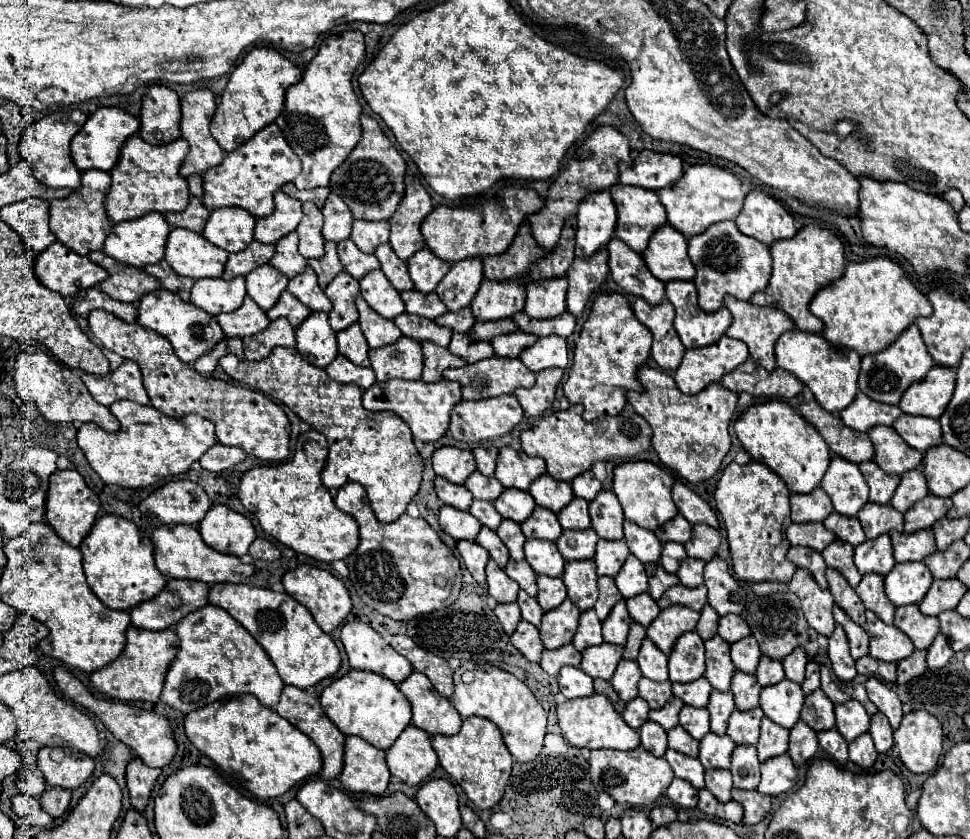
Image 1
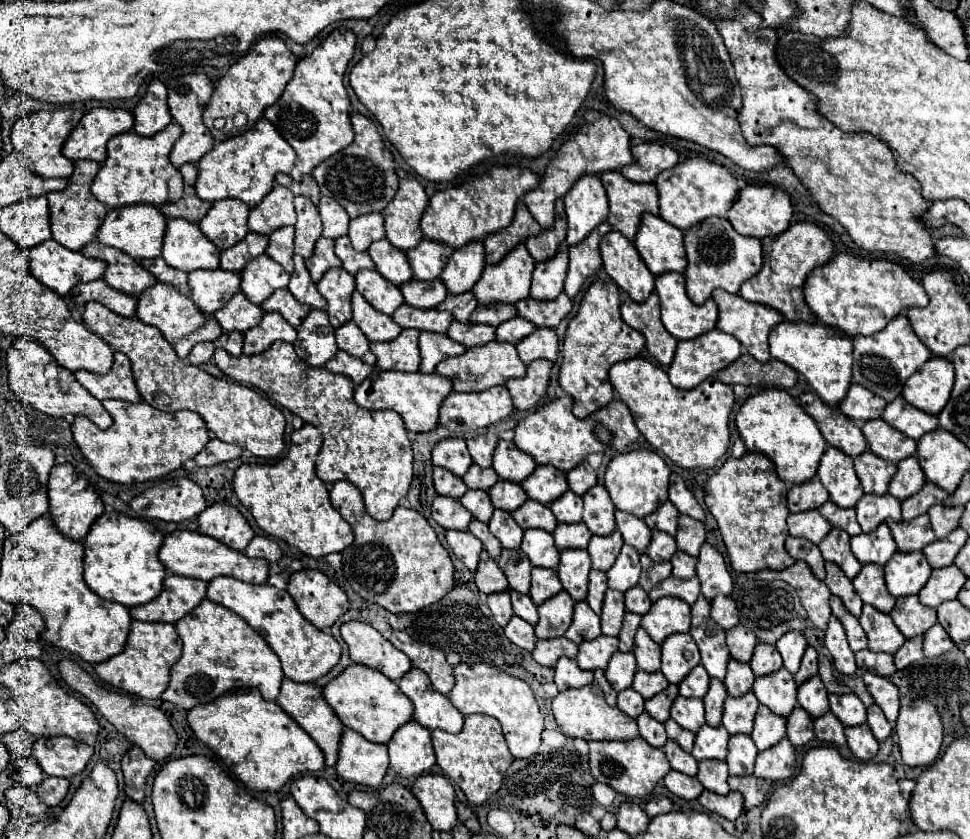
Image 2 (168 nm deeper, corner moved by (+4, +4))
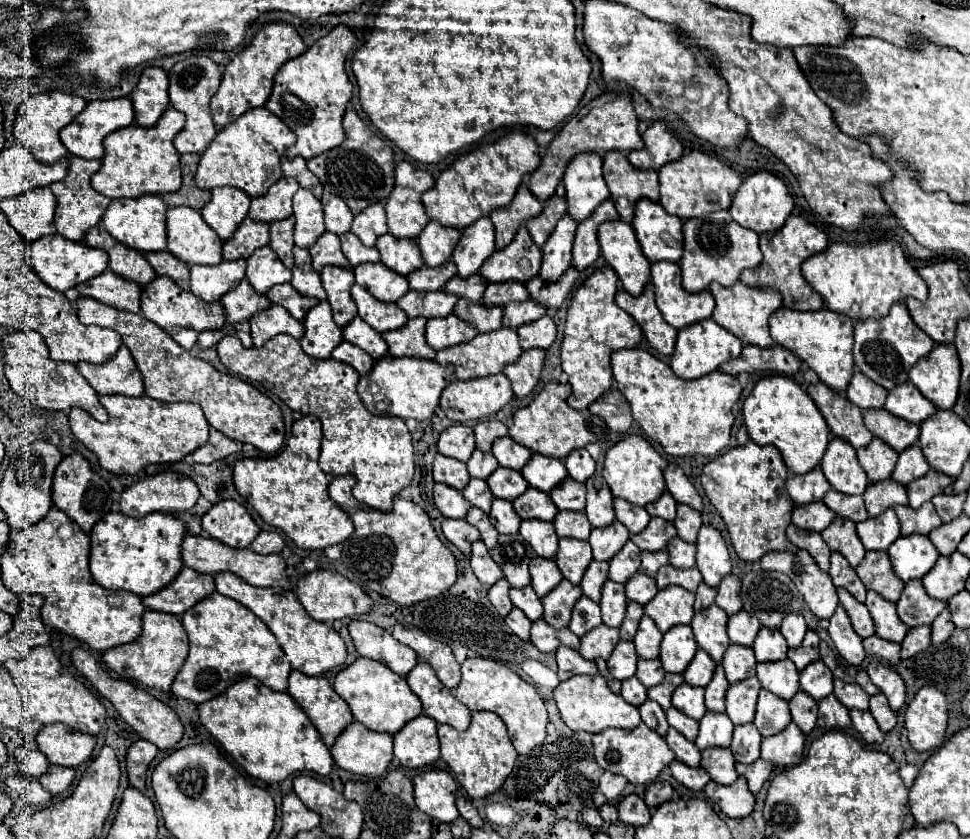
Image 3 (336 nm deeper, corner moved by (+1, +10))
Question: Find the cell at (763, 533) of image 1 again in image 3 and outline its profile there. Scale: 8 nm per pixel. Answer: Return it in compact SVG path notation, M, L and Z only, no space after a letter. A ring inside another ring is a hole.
M752 440L728 450L704 466L700 478L704 494L722 516L732 546L742 560L756 562L768 552L798 552L798 548L786 538L786 528L790 526L790 514L794 508L784 488L786 478L788 468L782 462L778 448L758 446Z

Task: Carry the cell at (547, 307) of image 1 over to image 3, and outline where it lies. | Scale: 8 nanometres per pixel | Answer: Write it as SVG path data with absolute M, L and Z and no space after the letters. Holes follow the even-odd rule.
M568 214L556 224L556 230L542 246L542 268L540 278L546 282L558 282L558 278L570 268L572 260L572 242L576 232L576 222Z

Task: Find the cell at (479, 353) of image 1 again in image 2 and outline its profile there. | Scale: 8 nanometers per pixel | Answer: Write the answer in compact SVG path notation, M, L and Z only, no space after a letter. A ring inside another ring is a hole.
M453 320L447 330L447 336L471 348L471 346L479 346L479 344L487 344L495 340L495 328L487 324L463 324L463 322Z

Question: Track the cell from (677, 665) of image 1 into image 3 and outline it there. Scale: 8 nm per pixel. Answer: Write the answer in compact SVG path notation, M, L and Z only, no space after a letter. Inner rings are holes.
M674 626L664 634L660 660L666 672L682 674L690 660L694 658L698 646L690 626Z

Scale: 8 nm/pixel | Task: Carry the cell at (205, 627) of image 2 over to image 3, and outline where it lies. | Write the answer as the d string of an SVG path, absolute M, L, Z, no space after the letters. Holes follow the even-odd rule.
M214 592L186 610L182 614L182 624L190 638L190 652L172 684L172 692L176 696L202 704L248 676L258 678L264 686L276 692L284 692L288 688L290 664L286 662L282 648L264 622L260 622L258 616L240 602Z

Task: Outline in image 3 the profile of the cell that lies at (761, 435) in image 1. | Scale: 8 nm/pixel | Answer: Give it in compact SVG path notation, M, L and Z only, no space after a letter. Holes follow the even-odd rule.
M782 374L760 378L750 396L744 400L742 414L750 438L760 446L776 446L790 472L806 474L820 464L830 442L830 430L814 400L792 378Z

